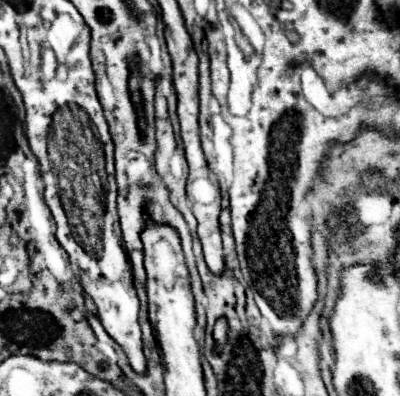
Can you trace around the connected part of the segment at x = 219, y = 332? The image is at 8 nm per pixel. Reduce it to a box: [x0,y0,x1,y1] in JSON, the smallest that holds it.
[214,318,228,350]

